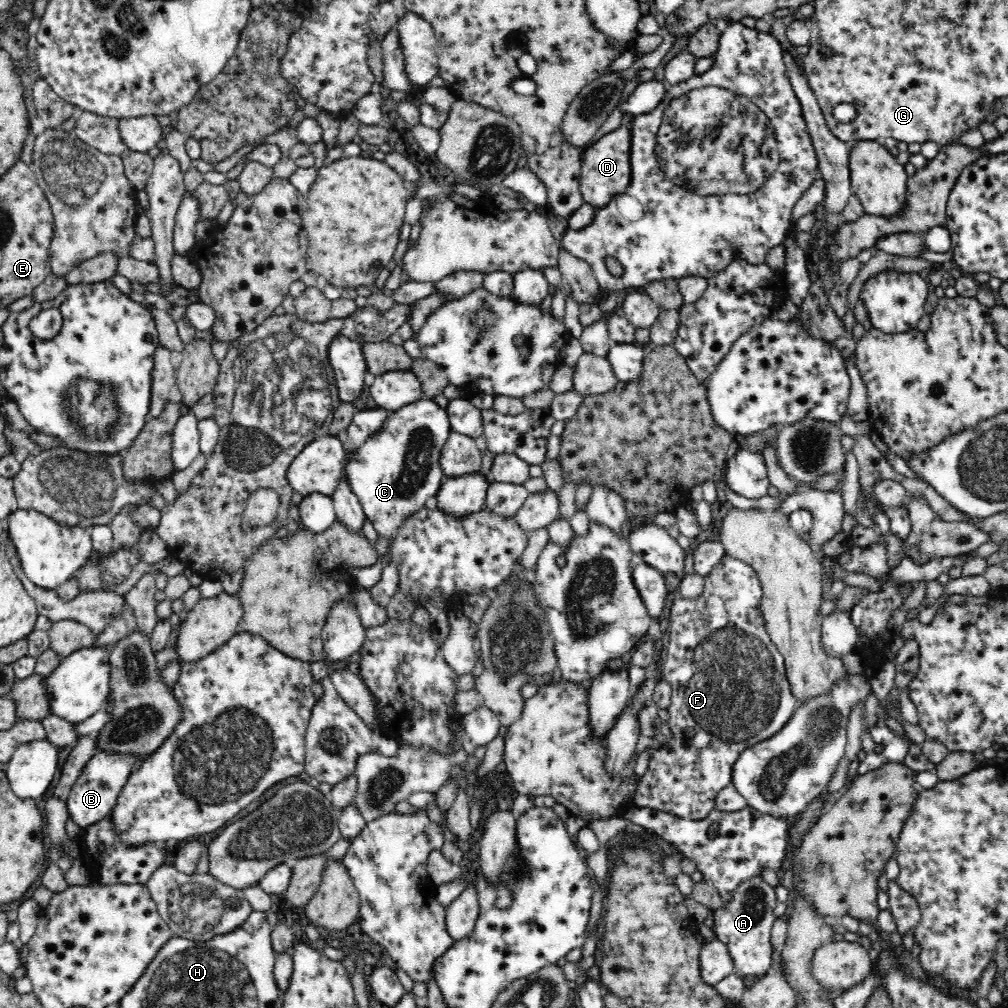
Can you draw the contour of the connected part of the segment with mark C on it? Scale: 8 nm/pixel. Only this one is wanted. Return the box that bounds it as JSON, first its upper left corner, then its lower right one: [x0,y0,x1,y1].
[344,398,451,541]

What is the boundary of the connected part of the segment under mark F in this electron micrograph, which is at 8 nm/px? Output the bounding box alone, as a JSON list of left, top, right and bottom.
[632,554,798,820]

